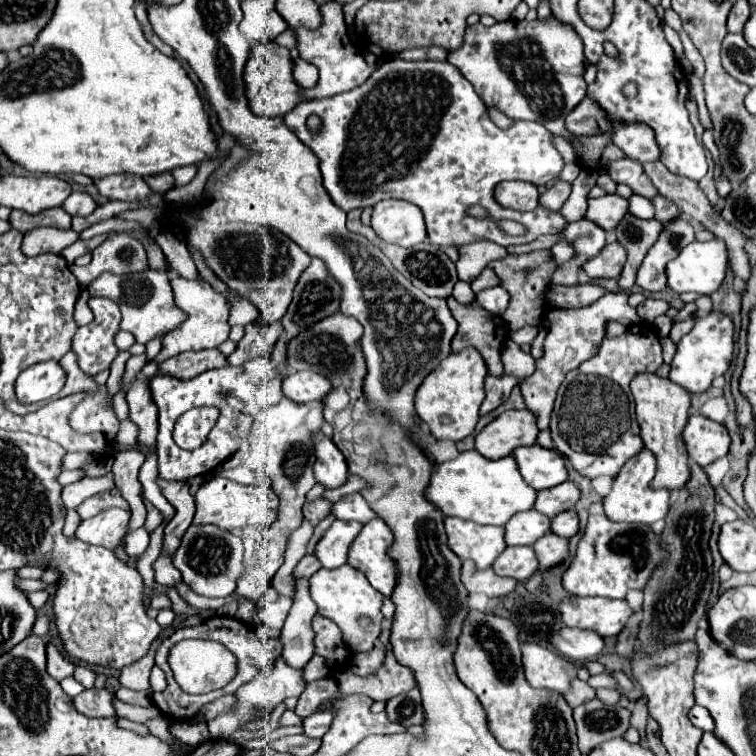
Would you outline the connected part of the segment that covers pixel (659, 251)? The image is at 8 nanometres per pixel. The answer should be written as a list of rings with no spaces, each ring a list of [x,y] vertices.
[[[675,219],[669,225],[665,225],[665,231],[659,235],[657,243],[649,249],[647,257],[643,259],[643,265],[639,267],[637,285],[649,293],[663,291],[667,285],[665,277],[667,261],[675,259],[679,251],[693,241],[695,241],[695,229],[689,221]]]

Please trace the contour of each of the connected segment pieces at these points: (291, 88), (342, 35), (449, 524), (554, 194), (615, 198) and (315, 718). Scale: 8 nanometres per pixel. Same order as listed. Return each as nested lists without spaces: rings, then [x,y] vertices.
[[[257,43],[251,49],[249,61],[245,65],[245,83],[249,105],[261,117],[281,117],[303,101],[299,95],[301,87],[293,77],[293,59],[289,55],[289,49],[279,47],[277,43]]]
[[[331,1],[331,3],[325,3],[323,7],[319,7],[319,9],[321,9],[319,13],[321,13],[321,19],[323,19],[319,29],[313,29],[313,31],[303,29],[303,27],[295,29],[297,49],[301,53],[301,59],[313,63],[319,69],[319,83],[313,89],[303,91],[305,99],[333,97],[333,95],[339,95],[339,93],[347,93],[347,91],[363,85],[371,75],[371,67],[365,63],[363,55],[349,41],[341,5],[337,1]]]
[[[445,517],[445,533],[449,549],[461,559],[475,561],[479,569],[491,567],[505,549],[503,527],[481,527],[459,517]]]
[[[557,181],[551,189],[547,189],[541,197],[539,197],[539,205],[551,211],[559,211],[563,207],[563,203],[567,201],[571,193],[571,183],[565,181]]]
[[[615,193],[599,199],[589,199],[589,209],[585,217],[593,219],[605,231],[615,231],[627,213],[629,213],[629,199]]]
[[[315,713],[309,719],[305,719],[305,737],[309,739],[321,739],[329,727],[331,727],[331,713]]]

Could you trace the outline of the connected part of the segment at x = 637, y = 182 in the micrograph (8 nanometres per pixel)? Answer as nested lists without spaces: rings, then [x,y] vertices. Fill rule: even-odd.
[[[621,159],[609,165],[609,175],[615,183],[625,183],[633,189],[633,193],[651,199],[657,195],[657,189],[653,187],[651,179],[645,175],[643,167],[639,161],[631,161],[631,159]]]

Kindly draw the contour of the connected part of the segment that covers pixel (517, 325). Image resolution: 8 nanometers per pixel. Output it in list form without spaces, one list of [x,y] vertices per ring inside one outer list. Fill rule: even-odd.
[[[531,251],[523,255],[507,255],[505,259],[491,261],[487,265],[501,277],[501,285],[507,287],[511,293],[511,303],[503,315],[505,323],[509,325],[511,331],[517,331],[525,325],[539,325],[541,315],[543,315],[543,295],[549,285],[549,277],[555,271],[555,263],[549,259],[549,251]],[[529,269],[529,273],[527,273]]]

